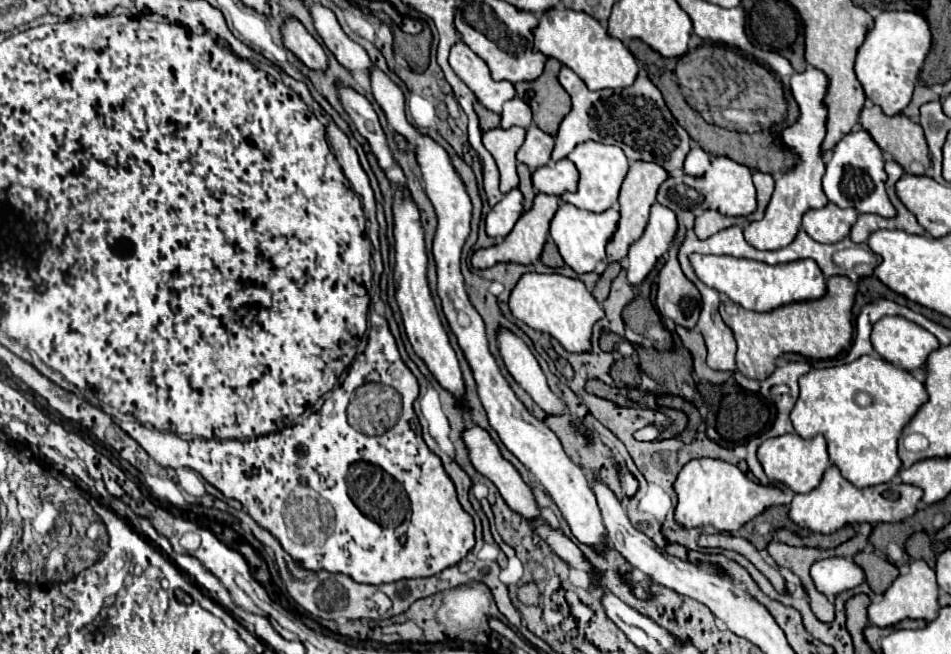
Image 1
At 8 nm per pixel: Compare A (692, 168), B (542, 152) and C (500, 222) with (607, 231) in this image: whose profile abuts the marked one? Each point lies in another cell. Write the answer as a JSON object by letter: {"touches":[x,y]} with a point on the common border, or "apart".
{"A":"apart","B":"apart","C":"apart"}

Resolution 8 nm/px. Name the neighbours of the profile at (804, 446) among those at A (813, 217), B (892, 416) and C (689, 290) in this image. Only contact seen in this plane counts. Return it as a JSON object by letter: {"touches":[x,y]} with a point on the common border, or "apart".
{"A":"apart","B":{"touches":[815,437]},"C":"apart"}

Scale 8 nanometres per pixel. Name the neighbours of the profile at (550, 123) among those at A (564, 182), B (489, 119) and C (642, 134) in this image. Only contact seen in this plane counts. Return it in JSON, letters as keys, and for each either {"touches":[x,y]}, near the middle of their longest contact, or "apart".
{"A":"apart","B":"apart","C":{"touches":[568,95]}}

